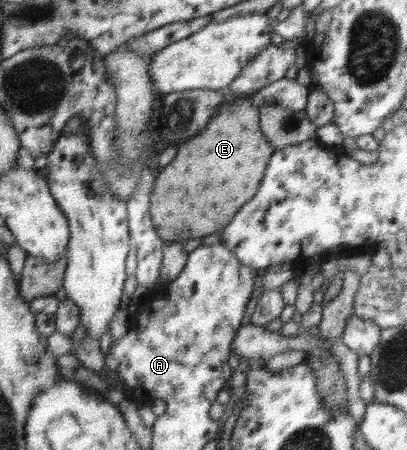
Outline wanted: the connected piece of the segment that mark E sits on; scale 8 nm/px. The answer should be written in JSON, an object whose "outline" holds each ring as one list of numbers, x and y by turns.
{"outline":[[253,97,236,98,226,102,222,105,222,110,217,111,210,120,208,127,192,141,184,143,174,161,162,169,154,185,154,195,150,195,149,211,154,231,164,241,185,243,186,239,210,235,226,227,232,221,234,213,254,197,256,189,260,187,260,181,264,179,268,159,274,153,274,149,262,137,258,123,259,108]]}

